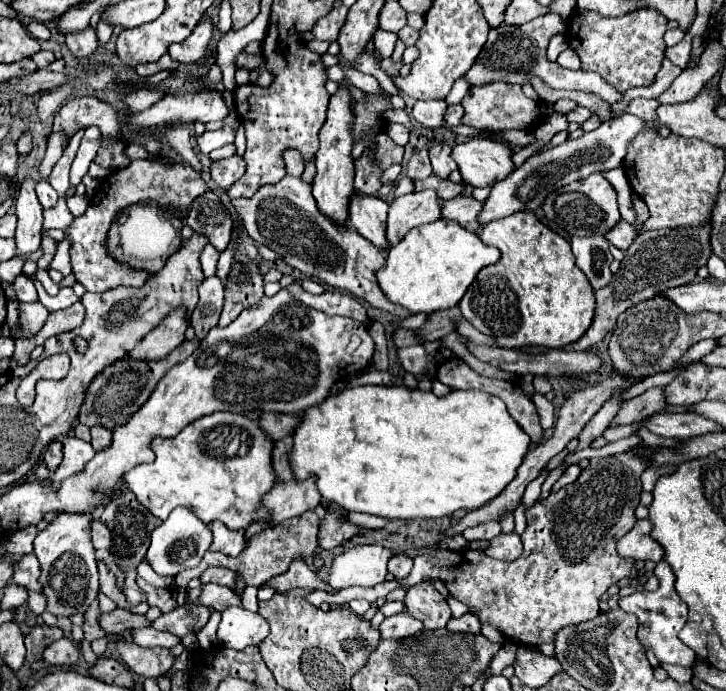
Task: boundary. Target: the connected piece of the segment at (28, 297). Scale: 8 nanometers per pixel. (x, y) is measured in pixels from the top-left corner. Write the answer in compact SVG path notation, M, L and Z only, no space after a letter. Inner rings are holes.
M21 274L21 276L17 276L17 280L13 282L13 286L15 286L17 298L19 298L21 302L37 302L37 300L39 300L39 298L37 298L37 290L35 290L35 286L33 286L33 282L31 282L29 278L25 278L23 274Z

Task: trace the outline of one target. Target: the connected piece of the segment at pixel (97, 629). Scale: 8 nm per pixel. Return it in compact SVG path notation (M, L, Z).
M93 602L87 610L85 610L85 622L83 622L83 634L85 634L85 640L89 640L89 642L93 642L93 640L97 640L97 638L103 638L105 636L105 632L101 630L101 626L99 626L99 622L97 622L97 616L99 616L101 612L99 612L99 604L97 602Z

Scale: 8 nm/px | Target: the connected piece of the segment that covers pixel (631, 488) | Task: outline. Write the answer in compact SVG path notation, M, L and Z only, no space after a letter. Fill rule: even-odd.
M637 448L629 452L629 464L617 462L617 460L591 460L593 464L581 470L581 476L557 490L551 492L547 500L537 502L533 508L527 510L527 528L523 532L523 554L513 562L497 562L483 552L477 550L445 550L435 554L425 554L415 558L415 566L409 574L409 578L401 582L381 582L373 588L347 588L339 592L325 592L325 590L313 590L309 594L309 600L319 606L327 602L329 606L343 606L351 602L353 598L365 598L367 602L375 602L377 598L385 598L393 588L399 584L413 586L423 580L441 580L451 596L471 606L473 614L477 614L487 624L501 630L503 636L517 644L537 646L545 642L553 642L553 632L561 630L561 626L581 624L585 620L591 620L599 612L599 598L607 592L611 584L617 584L621 578L637 578L635 560L623 558L617 554L617 542L621 536L625 536L637 522L635 508L639 506L639 494L641 494L641 480L639 476L643 470L649 468L649 452L645 448Z

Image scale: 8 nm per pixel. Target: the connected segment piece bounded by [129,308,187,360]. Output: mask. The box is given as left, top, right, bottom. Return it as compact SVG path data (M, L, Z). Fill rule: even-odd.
M175 308L163 322L151 330L131 352L129 358L141 360L161 360L165 354L175 350L185 340L187 330L187 312L185 308Z

